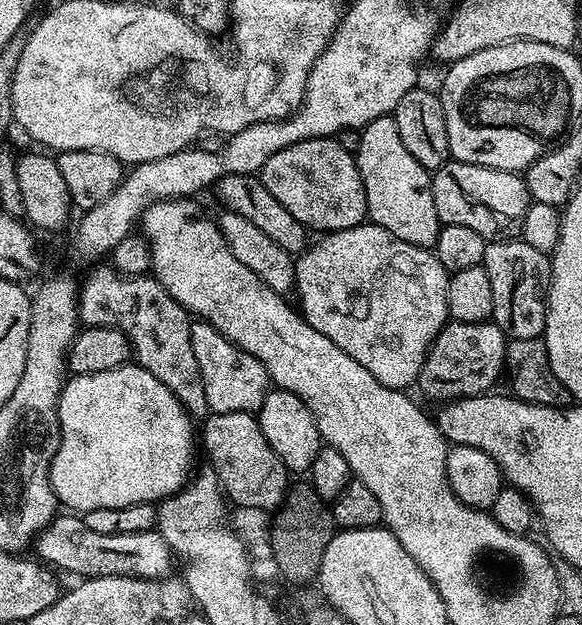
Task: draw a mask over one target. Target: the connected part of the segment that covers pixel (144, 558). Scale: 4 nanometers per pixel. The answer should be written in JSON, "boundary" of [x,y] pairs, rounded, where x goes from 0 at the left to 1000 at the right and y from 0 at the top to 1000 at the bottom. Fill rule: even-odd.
{"boundary":[[[110,819],[91,829],[62,854],[60,874],[69,885],[65,893],[70,901],[98,914],[112,912],[117,918],[137,918],[139,926],[223,918],[239,925],[282,928],[296,899],[299,901],[285,864],[266,846],[223,851],[210,858],[175,858],[175,851],[162,851],[156,845],[148,845],[143,827],[124,819]]]}

